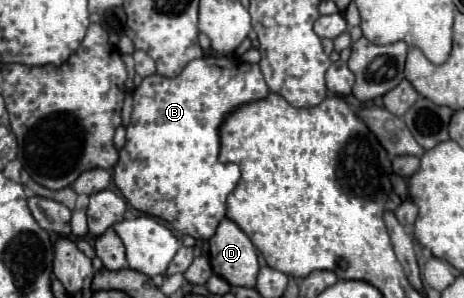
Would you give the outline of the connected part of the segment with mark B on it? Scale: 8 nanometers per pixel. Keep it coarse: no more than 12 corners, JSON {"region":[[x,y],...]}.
{"region":[[219,55],[133,91],[113,173],[137,211],[211,239],[239,181],[221,125],[269,89]]}

